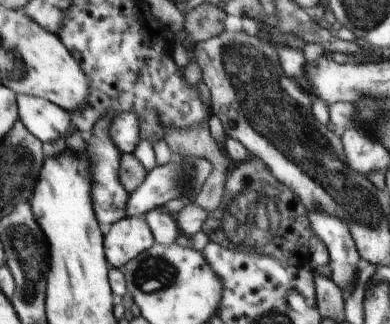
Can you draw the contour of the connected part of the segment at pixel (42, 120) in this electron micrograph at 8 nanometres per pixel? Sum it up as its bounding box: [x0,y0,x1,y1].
[18,95,73,143]

